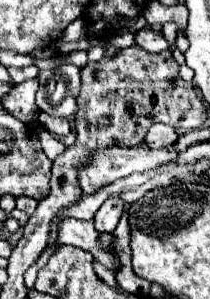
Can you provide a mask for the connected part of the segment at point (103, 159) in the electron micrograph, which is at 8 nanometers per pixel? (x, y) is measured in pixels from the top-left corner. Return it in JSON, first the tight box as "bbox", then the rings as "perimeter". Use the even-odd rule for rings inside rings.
{"bbox":[79,148,177,194],"perimeter":[[[105,148],[91,154],[89,164],[81,164],[79,168],[79,186],[83,194],[97,192],[101,184],[111,184],[119,178],[125,178],[133,172],[145,172],[151,168],[159,168],[169,160],[175,160],[177,152],[171,148],[151,150],[151,148]]]}

